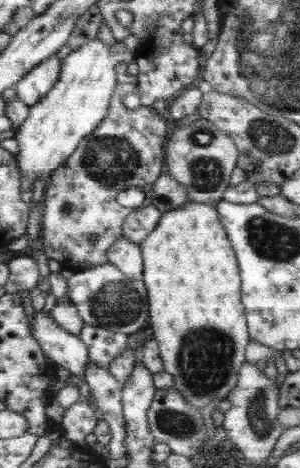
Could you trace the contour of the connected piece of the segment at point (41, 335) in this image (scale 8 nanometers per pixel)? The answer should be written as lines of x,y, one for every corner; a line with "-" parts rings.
35,310
33,335
56,366
67,369
70,374
85,378
92,359
90,347
80,336
61,328
54,317
43,310

